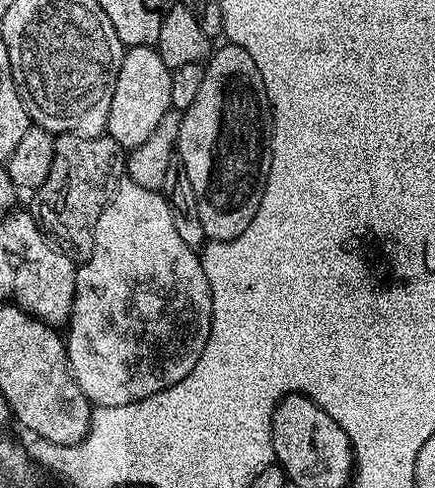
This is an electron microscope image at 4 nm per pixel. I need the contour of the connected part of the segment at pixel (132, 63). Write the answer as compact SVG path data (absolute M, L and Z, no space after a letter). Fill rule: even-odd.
M127 47L123 50L105 130L105 134L110 135L112 141L116 141L123 149L144 145L144 141L148 141L149 135L156 130L156 125L160 125L164 113L171 111L171 70L168 65L164 65L160 53L154 47Z

